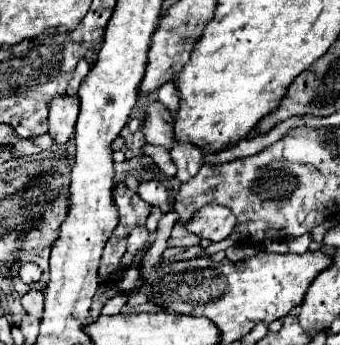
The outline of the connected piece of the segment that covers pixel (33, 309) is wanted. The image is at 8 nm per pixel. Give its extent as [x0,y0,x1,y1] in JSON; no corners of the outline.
[22,289,44,319]

